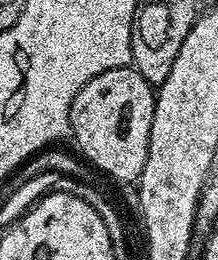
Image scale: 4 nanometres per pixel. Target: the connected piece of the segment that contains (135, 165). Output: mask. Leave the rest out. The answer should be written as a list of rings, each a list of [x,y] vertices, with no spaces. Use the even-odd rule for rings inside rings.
[[[135,67],[115,68],[98,74],[98,78],[90,78],[82,90],[74,98],[70,106],[70,122],[72,123],[71,139],[76,139],[80,147],[79,155],[93,169],[105,172],[112,180],[139,181],[142,174],[142,166],[146,166],[146,154],[150,142],[150,126],[154,122],[154,106],[156,105],[156,92],[153,85],[142,78]]]

